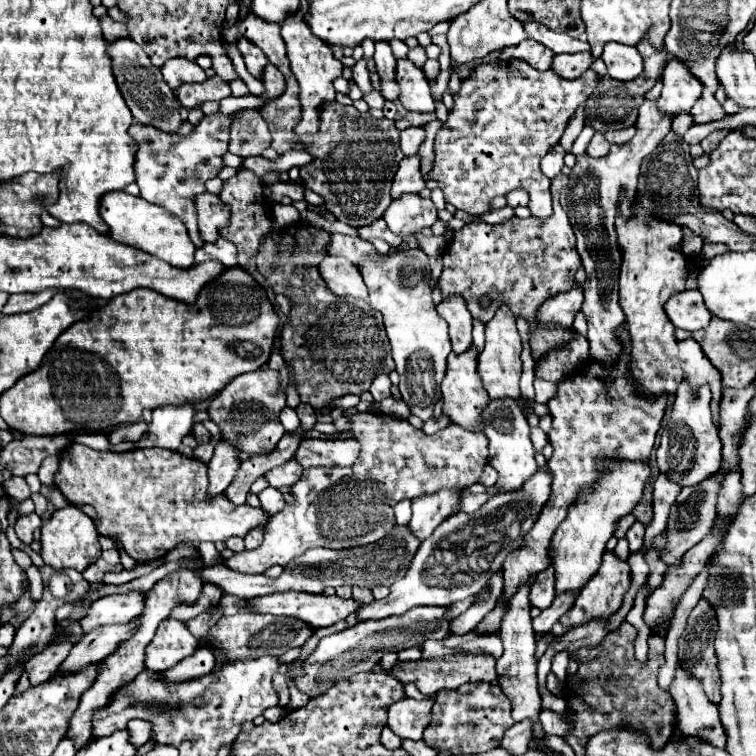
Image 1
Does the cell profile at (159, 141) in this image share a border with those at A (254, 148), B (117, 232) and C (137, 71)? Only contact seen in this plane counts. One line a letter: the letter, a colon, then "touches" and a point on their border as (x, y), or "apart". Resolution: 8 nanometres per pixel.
A: touches (229, 132)
B: touches (172, 214)
C: touches (156, 127)

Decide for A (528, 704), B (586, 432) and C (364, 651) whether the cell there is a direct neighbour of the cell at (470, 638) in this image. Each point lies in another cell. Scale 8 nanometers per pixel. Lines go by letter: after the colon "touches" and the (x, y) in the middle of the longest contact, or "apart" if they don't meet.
A: touches (502, 646)
B: touches (483, 634)
C: touches (433, 639)

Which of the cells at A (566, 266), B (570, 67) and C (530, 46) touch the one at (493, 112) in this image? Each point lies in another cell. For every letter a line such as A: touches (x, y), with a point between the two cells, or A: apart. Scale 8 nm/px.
A: touches (551, 205)
B: touches (567, 78)
C: touches (527, 63)

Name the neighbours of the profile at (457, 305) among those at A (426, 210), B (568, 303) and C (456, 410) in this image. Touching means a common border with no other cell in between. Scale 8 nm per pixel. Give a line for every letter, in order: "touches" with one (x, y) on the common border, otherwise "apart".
A: apart
B: apart
C: touches (461, 352)

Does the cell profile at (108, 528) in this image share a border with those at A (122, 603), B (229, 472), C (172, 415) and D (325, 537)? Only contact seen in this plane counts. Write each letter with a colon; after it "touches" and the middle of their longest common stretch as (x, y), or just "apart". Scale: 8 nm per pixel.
A: apart
B: touches (208, 485)
C: touches (156, 447)
D: touches (267, 524)

